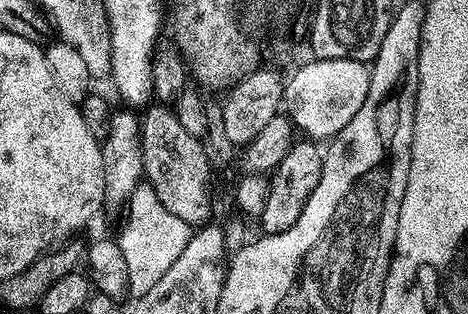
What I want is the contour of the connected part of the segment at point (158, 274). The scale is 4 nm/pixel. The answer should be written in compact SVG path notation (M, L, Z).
M142 181L135 189L129 200L125 204L125 214L127 213L127 224L123 227L123 232L117 235L117 242L121 249L122 256L125 257L126 272L128 274L127 290L132 296L138 297L149 293L161 277L165 277L165 269L181 257L181 249L189 245L193 234L192 224L181 221L181 217L173 217L165 205L153 193L151 184Z

